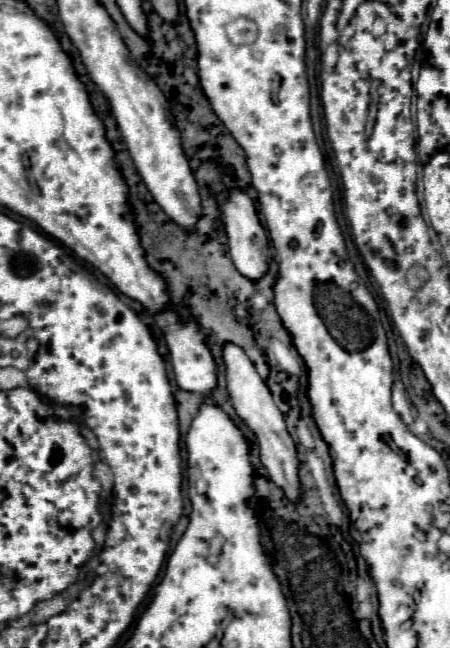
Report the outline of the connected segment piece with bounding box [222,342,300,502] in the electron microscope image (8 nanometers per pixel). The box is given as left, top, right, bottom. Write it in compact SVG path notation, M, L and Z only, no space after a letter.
M226 342L222 346L222 360L226 366L226 390L228 390L230 402L236 410L236 414L240 416L240 420L254 432L254 436L258 440L262 466L268 470L272 482L276 482L284 490L286 498L290 502L298 502L300 500L300 484L298 484L296 444L286 430L282 412L274 404L270 390L266 388L266 384L262 382L262 378L258 376L256 368L254 368L254 364L248 360L248 356L244 354L244 350L240 346Z

